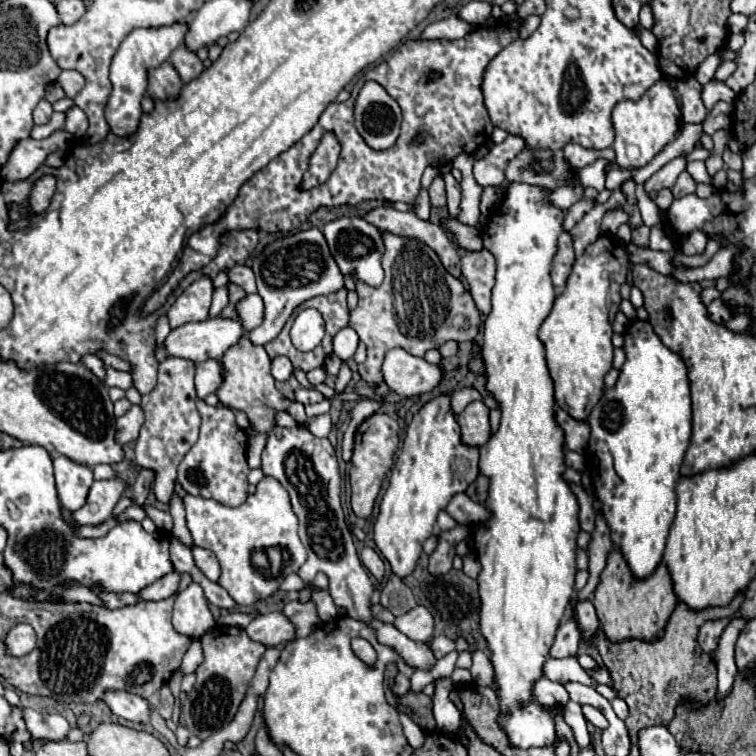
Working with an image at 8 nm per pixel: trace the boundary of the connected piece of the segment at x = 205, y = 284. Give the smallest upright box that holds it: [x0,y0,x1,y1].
[168,276,212,328]

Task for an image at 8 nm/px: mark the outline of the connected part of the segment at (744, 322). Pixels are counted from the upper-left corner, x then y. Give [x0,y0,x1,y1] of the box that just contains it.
[723,314,751,333]

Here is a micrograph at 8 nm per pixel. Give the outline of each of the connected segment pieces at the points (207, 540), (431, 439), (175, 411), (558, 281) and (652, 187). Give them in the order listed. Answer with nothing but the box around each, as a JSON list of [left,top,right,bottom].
[[182,476,306,606],[374,394,478,578],[136,358,200,502],[550,232,574,290],[646,156,686,194]]

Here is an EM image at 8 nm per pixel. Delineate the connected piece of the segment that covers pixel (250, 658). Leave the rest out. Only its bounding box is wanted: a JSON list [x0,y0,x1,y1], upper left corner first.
[180,626,264,740]

